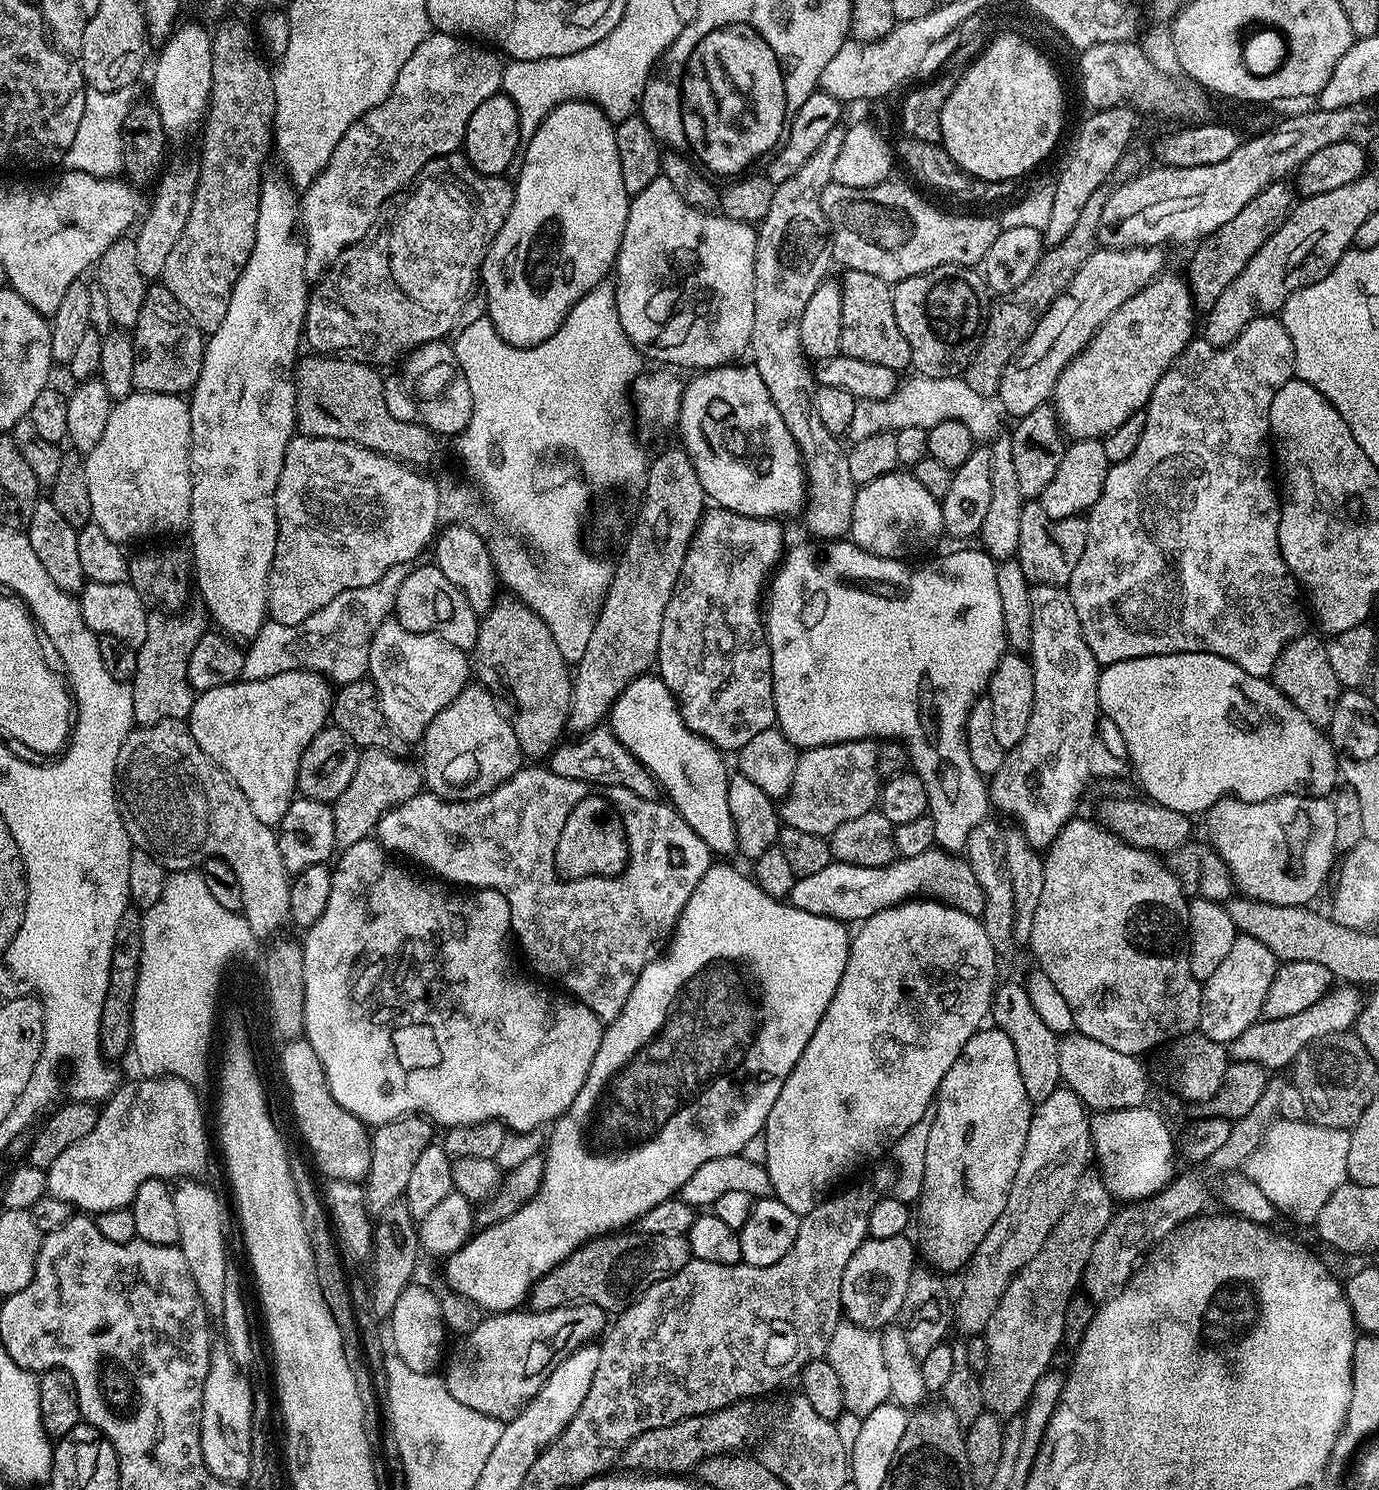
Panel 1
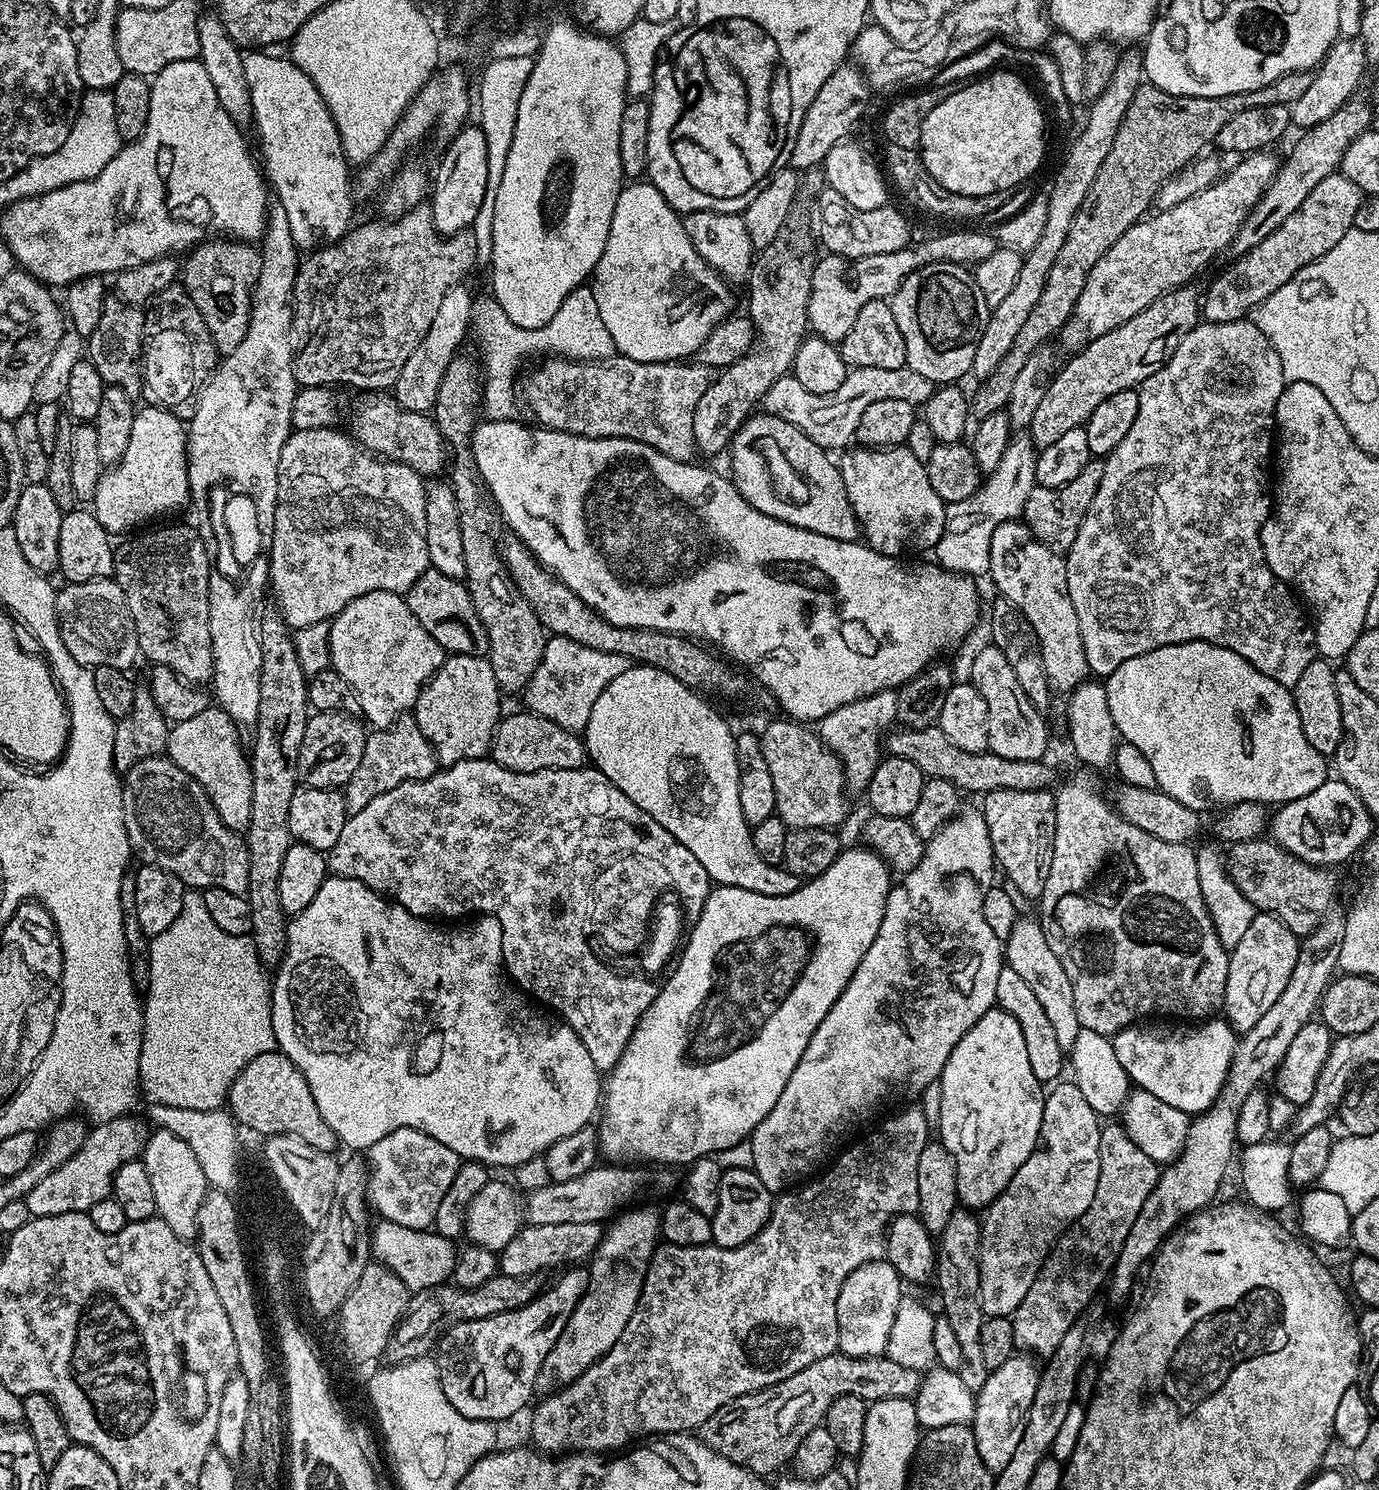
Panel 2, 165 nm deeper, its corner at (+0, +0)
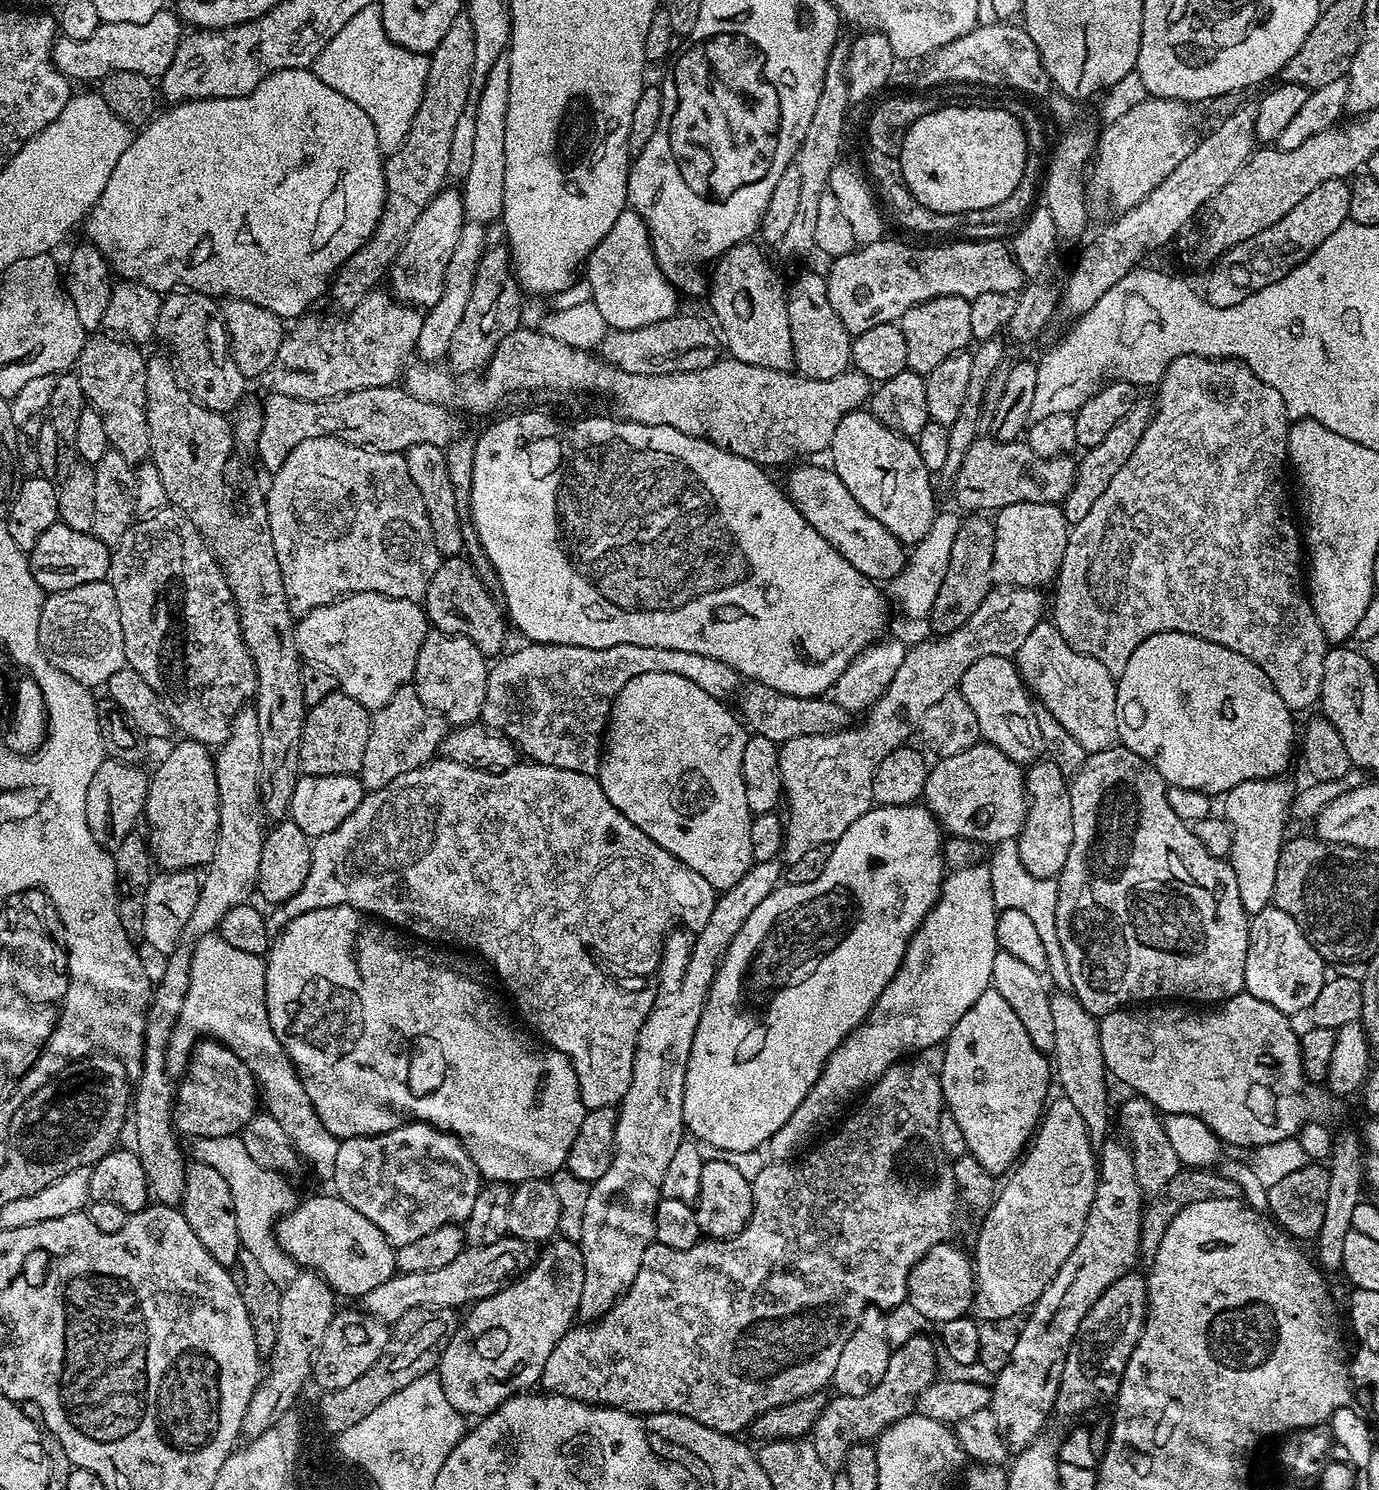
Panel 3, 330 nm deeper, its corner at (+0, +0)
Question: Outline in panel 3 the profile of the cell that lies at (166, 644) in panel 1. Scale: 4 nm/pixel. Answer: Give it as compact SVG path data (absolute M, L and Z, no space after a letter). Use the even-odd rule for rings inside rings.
M105 758L98 770L94 770L94 778L90 778L90 787L86 789L86 822L96 841L104 848L115 850L122 846L122 838L133 832L136 823L141 823L150 776L140 768L139 763ZM124 780L128 780L128 784L124 784Z

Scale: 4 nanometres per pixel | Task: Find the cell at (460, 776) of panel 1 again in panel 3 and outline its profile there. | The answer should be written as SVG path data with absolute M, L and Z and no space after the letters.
M432 630L422 642L422 650L418 650L411 683L418 690L418 698L422 698L422 702L426 702L449 725L475 724L480 720L486 702L489 667L482 650L478 650L470 638Z

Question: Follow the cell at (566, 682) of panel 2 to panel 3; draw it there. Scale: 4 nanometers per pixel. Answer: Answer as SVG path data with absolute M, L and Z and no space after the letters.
M528 642L523 646L525 648L517 652L509 651L501 655L489 667L486 702L482 706L480 720L512 741L523 755L524 752L528 755L525 757L531 763L554 766L558 770L574 770L587 776L599 773L602 741L608 726L608 716L612 713L612 703L616 701L622 686L630 682L630 678L638 678L638 674L682 674L682 678L690 678L694 686L702 686L706 694L725 702L731 701L731 696L735 697L742 688L740 673L726 666L726 662L718 662L718 658L706 658L706 654L690 654L690 650L666 650L662 646L629 644L587 648Z

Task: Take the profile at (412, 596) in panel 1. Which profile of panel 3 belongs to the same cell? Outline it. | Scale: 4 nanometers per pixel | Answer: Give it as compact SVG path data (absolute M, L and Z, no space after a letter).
M463 555L450 556L441 559L438 570L434 570L434 578L430 578L430 586L426 586L422 607L429 625L435 631L470 638L470 642L482 650L485 658L496 658L505 651L504 639L509 629L506 627L505 613L497 597L495 600L492 595L474 570L471 560Z

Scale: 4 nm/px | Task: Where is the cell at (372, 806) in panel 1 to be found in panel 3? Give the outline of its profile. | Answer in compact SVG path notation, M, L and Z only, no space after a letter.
M403 684L386 706L371 713L370 739L366 742L366 754L362 754L359 777L368 792L377 792L382 786L402 778L410 770L418 770L423 764L437 759L446 735L446 722L418 698L415 684Z

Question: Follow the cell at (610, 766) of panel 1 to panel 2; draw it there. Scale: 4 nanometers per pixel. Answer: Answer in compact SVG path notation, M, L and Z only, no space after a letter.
M519 710L503 717L491 733L491 759L515 772L537 772L543 768L583 768L586 749L583 739L569 728L558 726L537 712Z

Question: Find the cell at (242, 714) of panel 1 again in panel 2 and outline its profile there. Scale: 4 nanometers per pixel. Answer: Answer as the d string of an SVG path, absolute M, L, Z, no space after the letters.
M209 706L202 714L186 718L186 722L172 724L168 733L166 755L191 776L208 796L207 803L222 818L232 832L247 833L250 826L252 801L252 769L246 748L240 745L241 729L219 706Z

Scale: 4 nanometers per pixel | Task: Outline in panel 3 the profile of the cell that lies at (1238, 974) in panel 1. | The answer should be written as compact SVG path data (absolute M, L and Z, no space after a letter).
M1269 906L1251 917L1248 925L1245 992L1254 998L1262 998L1262 1002L1270 1002L1274 1010L1292 1018L1295 1012L1307 1013L1311 1009L1326 979L1324 968L1325 960L1320 957L1318 950L1314 950L1298 922L1294 922L1286 910Z

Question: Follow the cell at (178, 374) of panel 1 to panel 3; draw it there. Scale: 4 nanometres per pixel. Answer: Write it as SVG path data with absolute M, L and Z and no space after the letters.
M187 290L167 293L160 302L156 336L169 348L167 351L174 357L187 387L201 404L225 414L231 413L231 408L241 407L239 404L244 396L246 377L234 362L224 314L213 297Z

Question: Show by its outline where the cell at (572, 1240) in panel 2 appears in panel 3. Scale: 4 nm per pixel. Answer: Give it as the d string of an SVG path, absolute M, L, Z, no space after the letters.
M511 1234L503 1236L493 1244L466 1246L458 1258L446 1262L446 1266L438 1266L438 1270L418 1270L417 1272L397 1271L382 1286L374 1286L370 1294L362 1297L363 1311L377 1320L391 1326L406 1314L406 1310L415 1308L454 1308L477 1304L479 1300L490 1298L490 1294L498 1294L511 1284L516 1277L532 1267L532 1261L538 1255L535 1243L519 1240Z

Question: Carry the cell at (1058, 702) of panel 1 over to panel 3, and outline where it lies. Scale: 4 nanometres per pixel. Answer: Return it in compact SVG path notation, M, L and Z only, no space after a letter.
M1018 502L1014 506L999 509L994 516L994 556L992 579L996 584L1011 584L1014 588L1047 589L1055 581L1062 566L1062 554L1066 554L1070 525L1064 518L1060 504L1042 502Z

